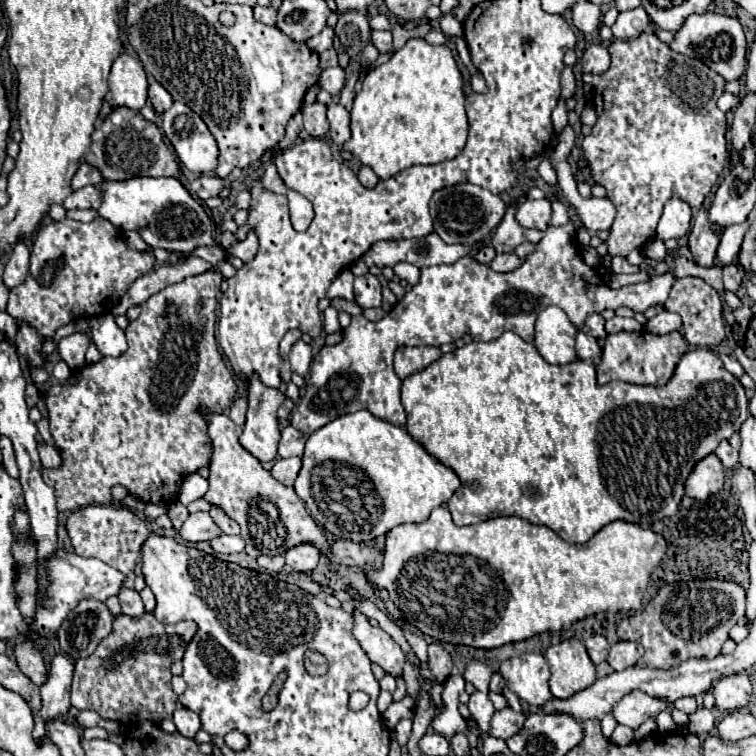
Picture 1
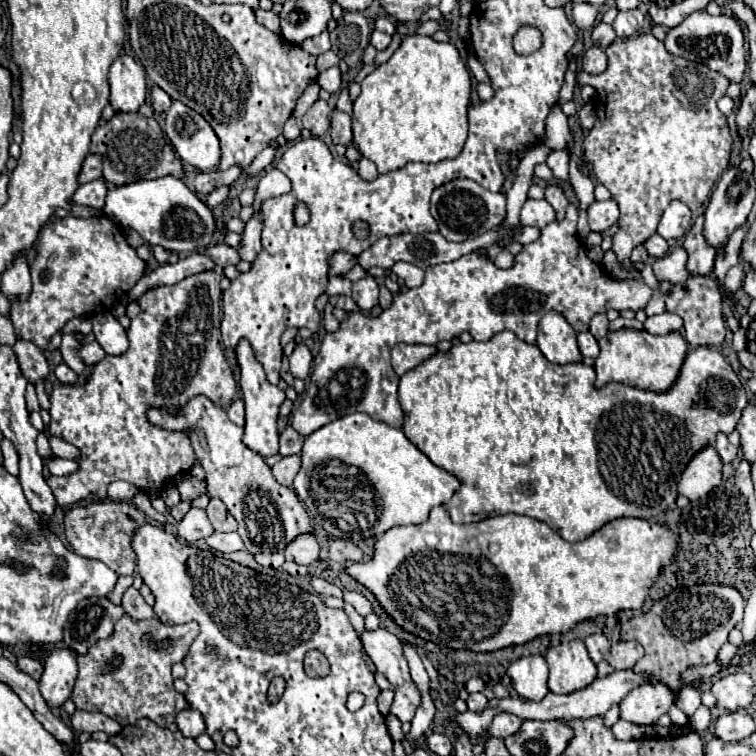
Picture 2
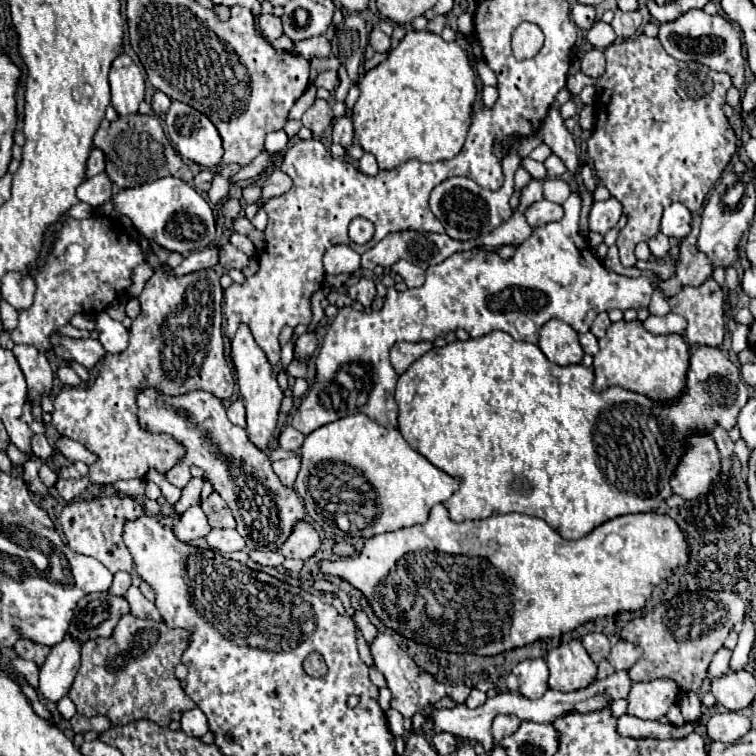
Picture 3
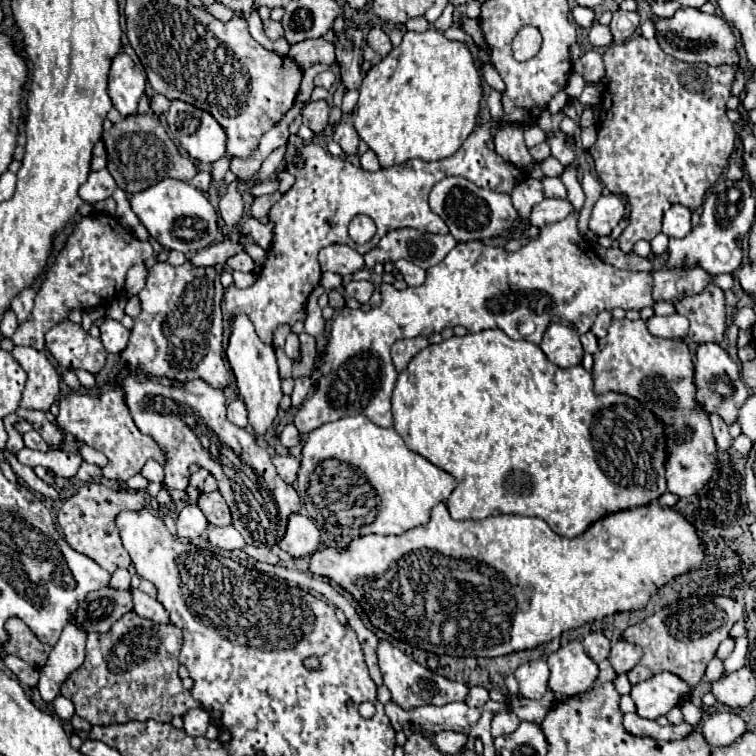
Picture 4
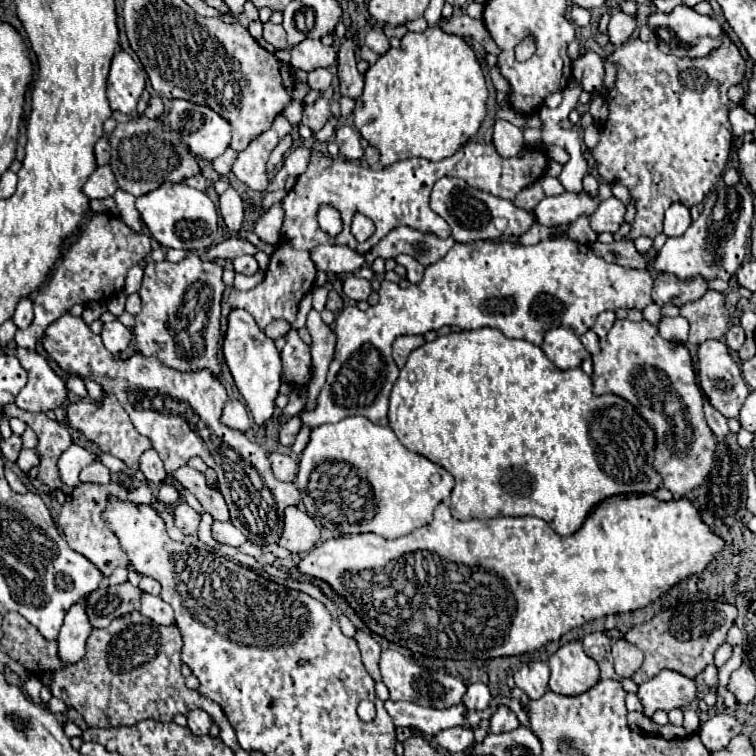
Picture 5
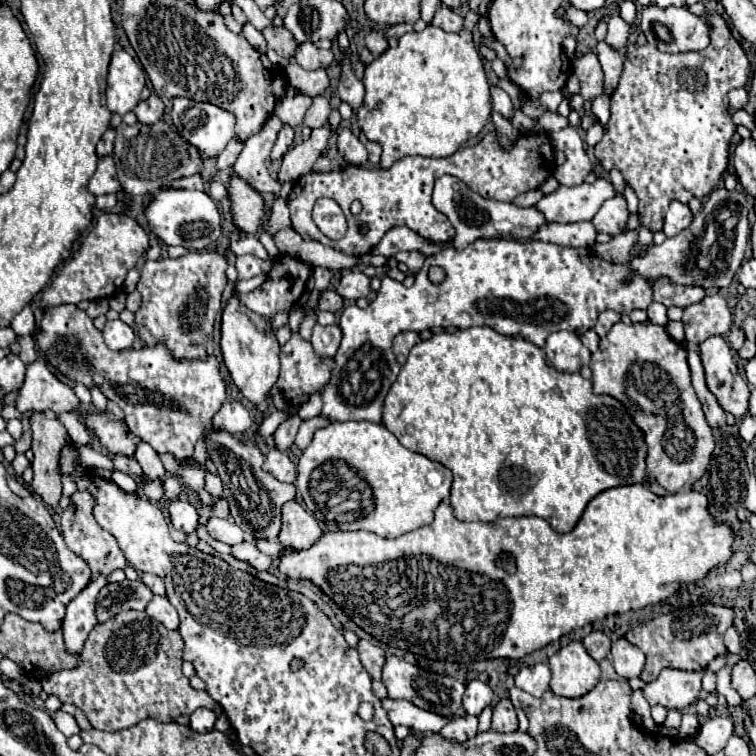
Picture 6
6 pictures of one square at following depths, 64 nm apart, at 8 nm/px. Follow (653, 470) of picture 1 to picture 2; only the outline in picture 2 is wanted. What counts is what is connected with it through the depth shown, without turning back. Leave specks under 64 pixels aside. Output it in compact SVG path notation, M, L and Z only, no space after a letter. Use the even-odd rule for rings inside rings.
M510 330L498 332L496 336L492 336L486 342L472 340L468 344L456 344L446 352L436 352L434 356L430 356L428 360L424 360L422 364L418 364L416 368L412 368L410 372L406 372L400 378L398 402L404 412L402 432L420 452L424 452L430 458L430 462L448 470L450 474L454 474L460 480L460 490L446 504L446 510L448 510L452 522L466 524L466 522L478 522L478 520L486 520L490 516L514 512L514 514L526 514L530 518L546 522L552 530L556 530L568 542L580 542L580 540L588 538L590 534L594 534L604 524L608 524L616 518L622 518L622 516L650 520L656 514L660 514L660 504L662 504L662 510L666 510L668 506L674 504L674 500L678 496L676 484L686 468L686 462L696 452L700 452L704 446L714 444L718 432L730 434L736 428L744 406L748 404L746 390L740 384L740 378L732 370L730 362L722 356L722 352L708 348L708 346L698 346L696 350L688 352L676 384L664 394L646 392L646 390L638 390L638 388L632 388L626 384L616 384L616 382L596 390L594 378L596 378L596 374L594 374L592 366L586 366L584 362L566 364L566 366L552 364L544 358L544 354L538 350L538 346L518 340Z

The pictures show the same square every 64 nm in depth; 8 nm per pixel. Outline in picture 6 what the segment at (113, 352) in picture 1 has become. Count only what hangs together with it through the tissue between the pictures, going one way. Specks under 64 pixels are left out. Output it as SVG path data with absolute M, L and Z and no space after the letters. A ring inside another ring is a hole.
M108 320L104 326L104 340L112 350L126 350L134 342L132 326L124 324L122 320Z

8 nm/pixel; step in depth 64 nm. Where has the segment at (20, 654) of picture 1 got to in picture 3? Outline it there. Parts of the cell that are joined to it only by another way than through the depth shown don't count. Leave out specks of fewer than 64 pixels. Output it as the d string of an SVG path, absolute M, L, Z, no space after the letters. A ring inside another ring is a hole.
M14 658L14 660L10 662L10 666L12 666L12 670L14 670L16 674L20 674L32 688L38 686L38 670L40 670L40 668L38 668L34 662L22 660L22 658Z

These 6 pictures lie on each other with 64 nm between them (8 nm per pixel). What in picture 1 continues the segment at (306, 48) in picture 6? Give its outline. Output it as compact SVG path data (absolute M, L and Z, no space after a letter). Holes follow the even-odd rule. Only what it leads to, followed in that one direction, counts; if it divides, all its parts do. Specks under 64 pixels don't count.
M326 26L318 36L310 38L306 42L306 46L312 50L312 52L324 52L324 50L330 50L332 48L332 38L334 38L334 30L330 26Z

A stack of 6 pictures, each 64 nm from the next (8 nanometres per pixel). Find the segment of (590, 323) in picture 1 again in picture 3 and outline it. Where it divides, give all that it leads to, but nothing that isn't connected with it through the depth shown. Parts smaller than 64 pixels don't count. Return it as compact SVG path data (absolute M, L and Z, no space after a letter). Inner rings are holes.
M600 312L590 328L590 332L596 336L596 338L604 338L606 336L606 328L610 326L610 318L608 318L608 312Z

